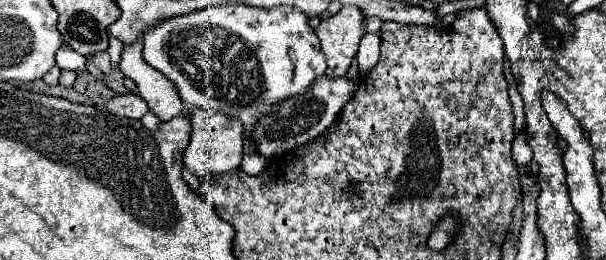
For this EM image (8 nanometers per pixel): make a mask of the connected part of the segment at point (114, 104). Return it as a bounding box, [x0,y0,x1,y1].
[106,94,148,120]

